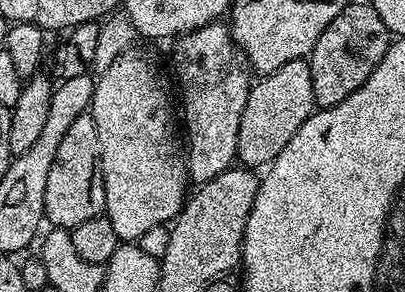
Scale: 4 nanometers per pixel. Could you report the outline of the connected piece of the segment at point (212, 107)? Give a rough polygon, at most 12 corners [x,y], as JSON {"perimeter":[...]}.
{"perimeter":[[224,23],[180,37],[173,72],[200,186],[237,160],[250,73]]}

